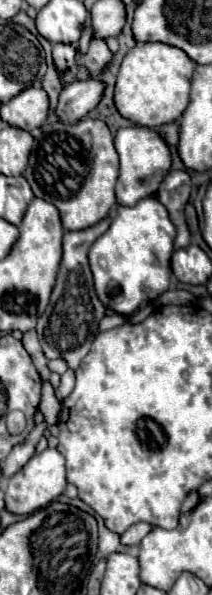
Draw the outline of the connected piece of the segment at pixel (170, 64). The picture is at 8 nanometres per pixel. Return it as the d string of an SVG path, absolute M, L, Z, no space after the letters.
M162 42L136 44L124 56L114 88L114 104L120 116L144 128L158 128L162 124L176 122L190 102L194 66L196 62L192 62L180 48Z

